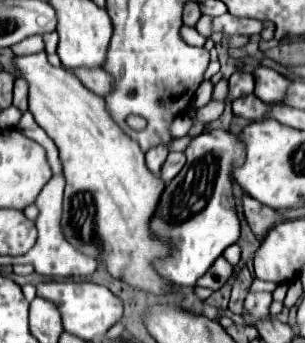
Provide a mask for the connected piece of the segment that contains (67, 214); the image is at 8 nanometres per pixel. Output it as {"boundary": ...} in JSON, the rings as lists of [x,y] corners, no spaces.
{"boundary":[[[46,53],[16,57],[16,69],[22,71],[22,77],[30,85],[28,105],[36,123],[48,133],[60,151],[62,171],[66,177],[60,225],[66,241],[72,243],[80,253],[106,263],[108,273],[116,279],[124,279],[124,283],[130,287],[152,295],[172,293],[174,285],[168,285],[168,281],[160,279],[160,273],[152,269],[152,257],[160,257],[160,253],[168,253],[168,249],[164,249],[160,241],[152,241],[152,237],[148,237],[148,217],[156,213],[156,201],[160,201],[160,193],[164,191],[166,183],[148,171],[142,149],[112,121],[104,107],[104,99],[86,89],[66,69],[52,67],[46,59]]]}

